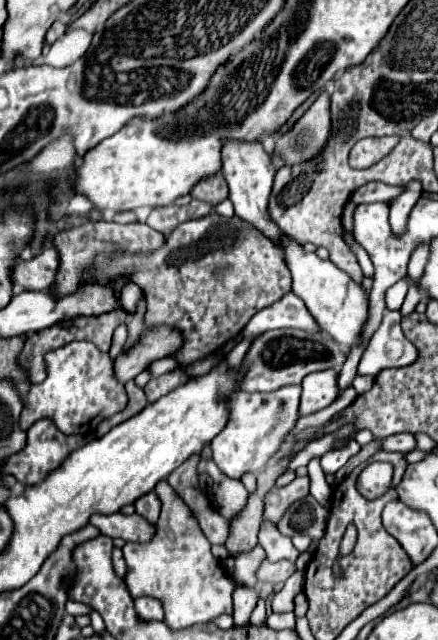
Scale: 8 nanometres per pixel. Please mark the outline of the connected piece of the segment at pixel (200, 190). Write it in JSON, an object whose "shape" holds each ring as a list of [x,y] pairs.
{"shape":[[[218,173],[218,175],[212,175],[210,179],[202,179],[200,183],[196,183],[192,187],[190,195],[194,199],[202,199],[202,201],[216,205],[228,197],[228,185],[226,185],[224,177]]]}

